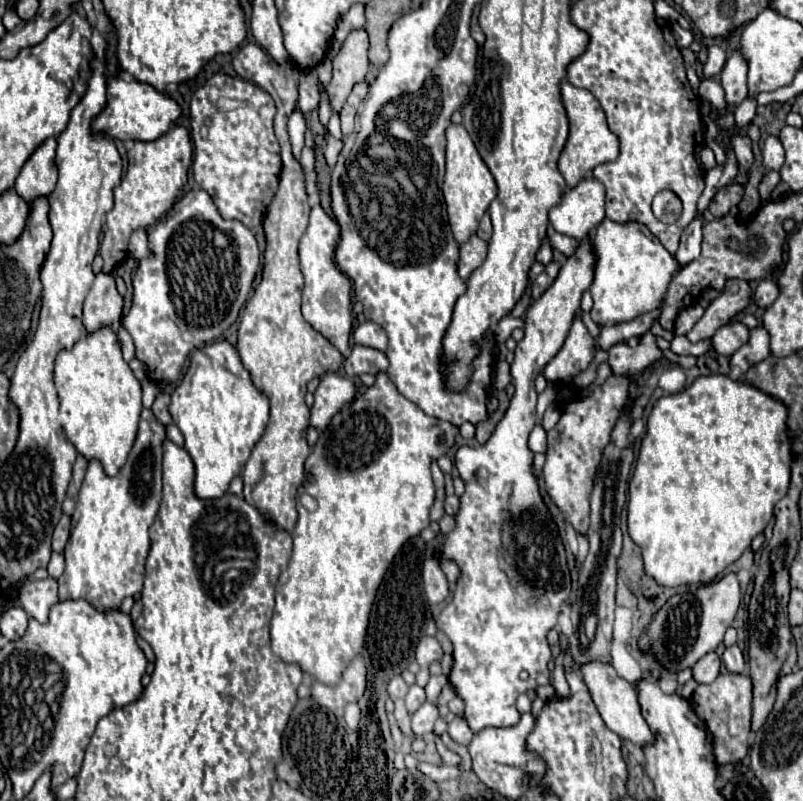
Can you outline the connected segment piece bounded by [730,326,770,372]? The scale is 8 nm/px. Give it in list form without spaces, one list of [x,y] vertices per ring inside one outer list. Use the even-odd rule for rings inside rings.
[[[764,326],[750,330],[750,340],[730,358],[730,364],[736,364],[746,372],[754,362],[762,362],[762,358],[770,356],[770,334]]]

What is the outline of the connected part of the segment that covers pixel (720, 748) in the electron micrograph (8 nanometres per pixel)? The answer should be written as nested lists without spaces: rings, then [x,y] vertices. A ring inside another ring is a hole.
[[[720,674],[712,684],[698,684],[692,706],[704,718],[714,736],[714,756],[718,764],[738,764],[748,754],[750,716],[752,716],[752,680],[744,674]]]

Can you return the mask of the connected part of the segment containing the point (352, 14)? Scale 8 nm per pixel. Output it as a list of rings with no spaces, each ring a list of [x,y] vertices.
[[[352,6],[352,8],[340,18],[334,36],[342,42],[342,40],[350,34],[350,30],[362,28],[364,22],[366,22],[366,18],[364,18],[364,6]]]

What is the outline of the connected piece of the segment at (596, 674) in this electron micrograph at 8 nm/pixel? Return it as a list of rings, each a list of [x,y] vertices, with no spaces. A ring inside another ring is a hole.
[[[590,660],[590,662],[580,666],[580,674],[582,674],[582,680],[584,680],[602,720],[606,722],[606,726],[610,726],[610,730],[614,730],[622,738],[632,740],[638,746],[652,742],[652,732],[650,732],[646,720],[640,714],[640,706],[638,706],[638,700],[636,700],[634,686],[630,682],[626,682],[624,678],[620,678],[612,664]]]

